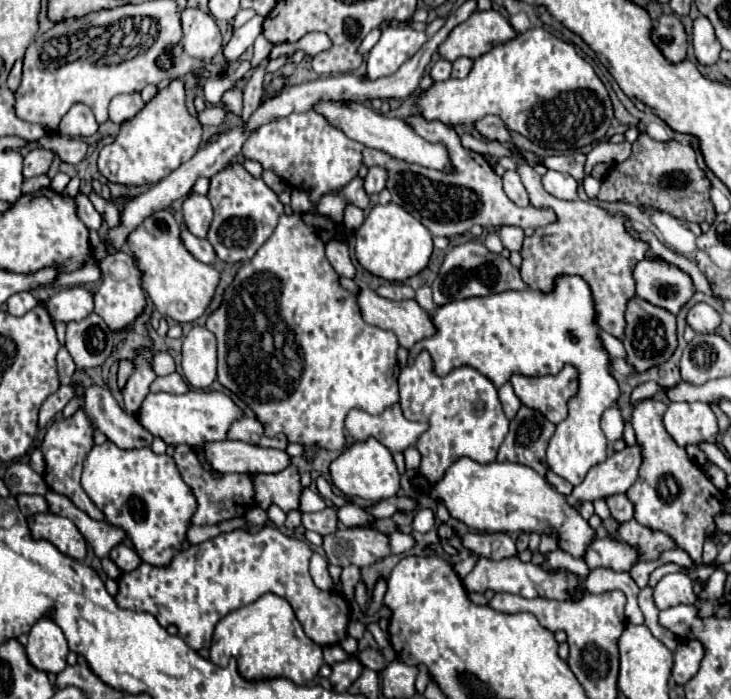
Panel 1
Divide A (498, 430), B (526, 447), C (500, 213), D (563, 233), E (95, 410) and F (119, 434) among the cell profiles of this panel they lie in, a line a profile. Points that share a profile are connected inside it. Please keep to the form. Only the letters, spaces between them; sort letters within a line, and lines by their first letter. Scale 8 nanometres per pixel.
A
B
C
D
E F

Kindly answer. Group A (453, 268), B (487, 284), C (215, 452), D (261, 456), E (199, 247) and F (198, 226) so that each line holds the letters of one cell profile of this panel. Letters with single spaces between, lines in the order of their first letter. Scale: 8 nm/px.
A B
C D
E
F

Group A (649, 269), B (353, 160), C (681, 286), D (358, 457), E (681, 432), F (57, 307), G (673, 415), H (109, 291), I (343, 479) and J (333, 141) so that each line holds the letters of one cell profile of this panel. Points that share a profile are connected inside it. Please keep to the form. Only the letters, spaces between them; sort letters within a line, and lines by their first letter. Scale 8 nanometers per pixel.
A C
B J
D I
E G
F
H

